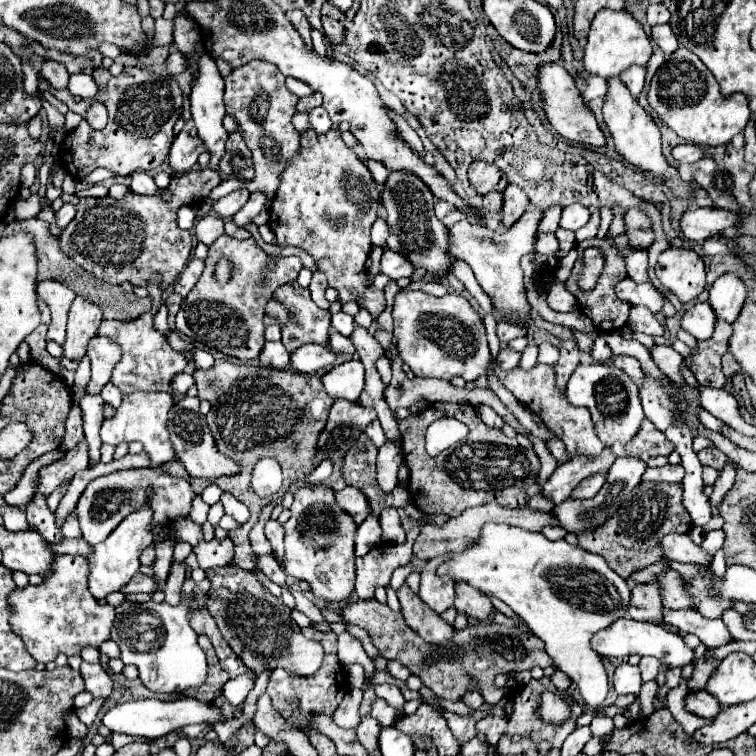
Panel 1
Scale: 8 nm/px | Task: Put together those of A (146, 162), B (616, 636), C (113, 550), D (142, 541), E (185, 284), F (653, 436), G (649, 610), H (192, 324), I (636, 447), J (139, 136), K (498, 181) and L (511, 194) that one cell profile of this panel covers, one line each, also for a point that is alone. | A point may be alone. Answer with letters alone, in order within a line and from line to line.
A J
B
C D
E
F I
G
H
K
L

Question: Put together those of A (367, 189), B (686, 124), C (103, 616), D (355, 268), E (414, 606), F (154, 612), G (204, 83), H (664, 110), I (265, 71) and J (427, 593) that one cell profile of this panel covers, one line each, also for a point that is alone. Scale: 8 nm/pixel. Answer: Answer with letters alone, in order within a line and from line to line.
A D
B H
C
E
F
G
I
J

